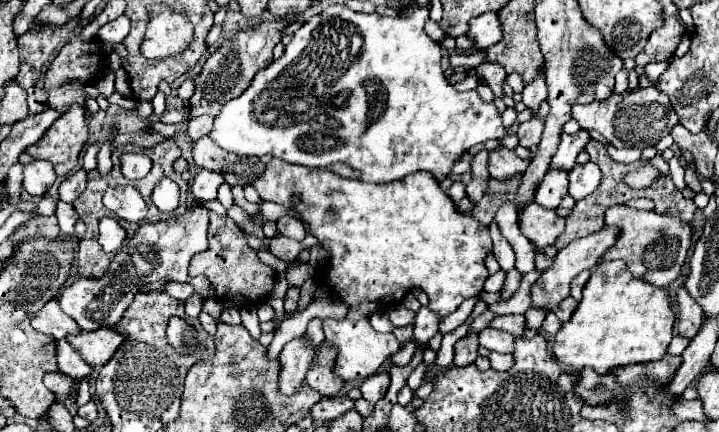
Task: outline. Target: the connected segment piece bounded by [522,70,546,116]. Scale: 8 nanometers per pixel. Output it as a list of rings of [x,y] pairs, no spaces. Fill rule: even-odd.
[[[544,70],[536,76],[534,82],[526,84],[524,92],[522,92],[522,102],[526,104],[526,108],[532,110],[532,116],[538,114],[538,106],[540,102],[546,100],[546,82],[544,82]]]

